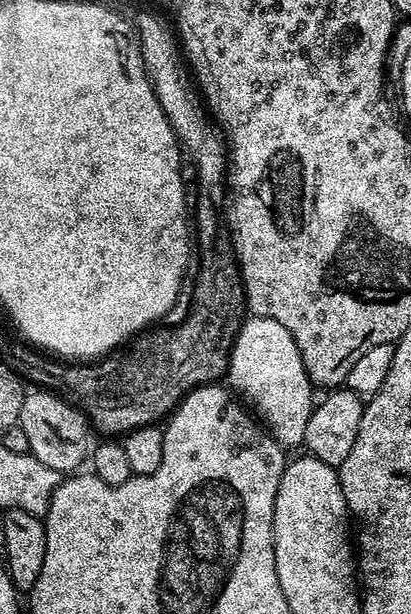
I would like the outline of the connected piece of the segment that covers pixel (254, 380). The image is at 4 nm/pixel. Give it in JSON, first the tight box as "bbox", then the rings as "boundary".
{"bbox":[227,317,315,447],"boundary":[[[250,317],[242,325],[233,344],[227,378],[233,381],[232,389],[242,399],[246,398],[244,401],[251,407],[252,413],[280,446],[300,447],[304,443],[307,420],[315,405],[315,387],[305,371],[291,332],[287,332],[283,324],[275,324],[275,320],[270,318]]]}

